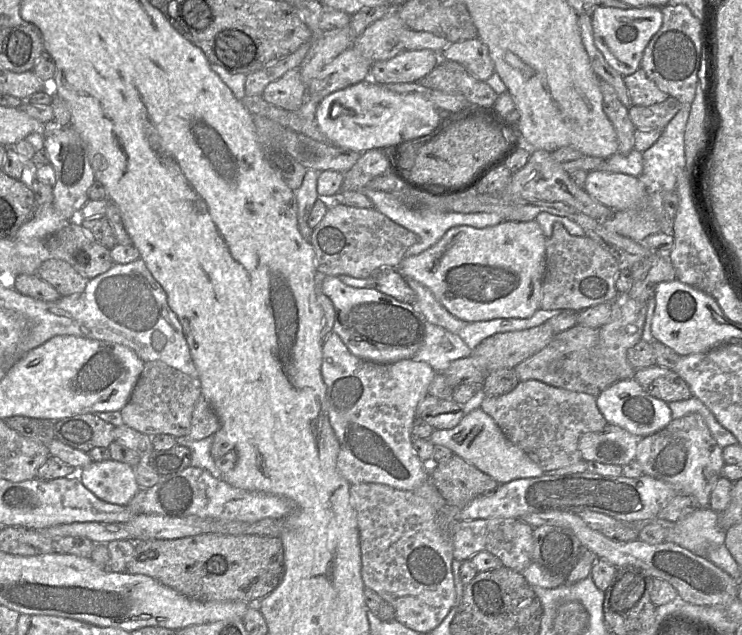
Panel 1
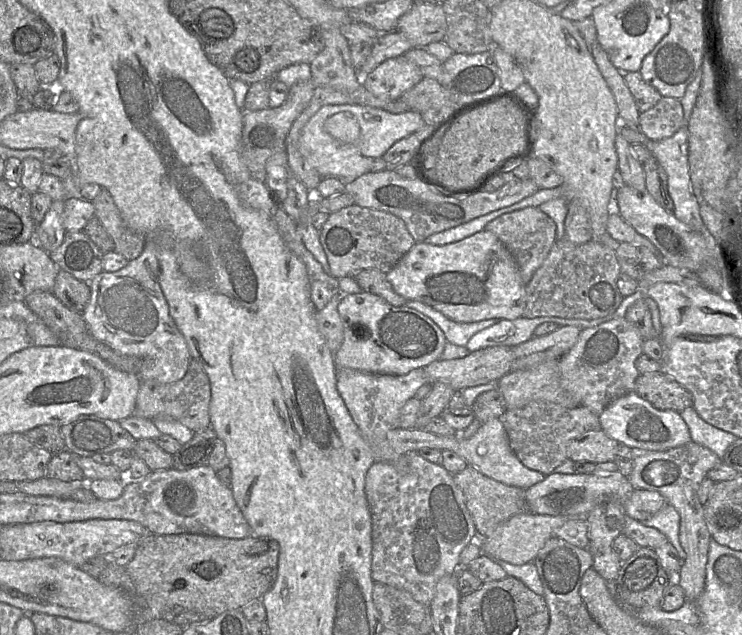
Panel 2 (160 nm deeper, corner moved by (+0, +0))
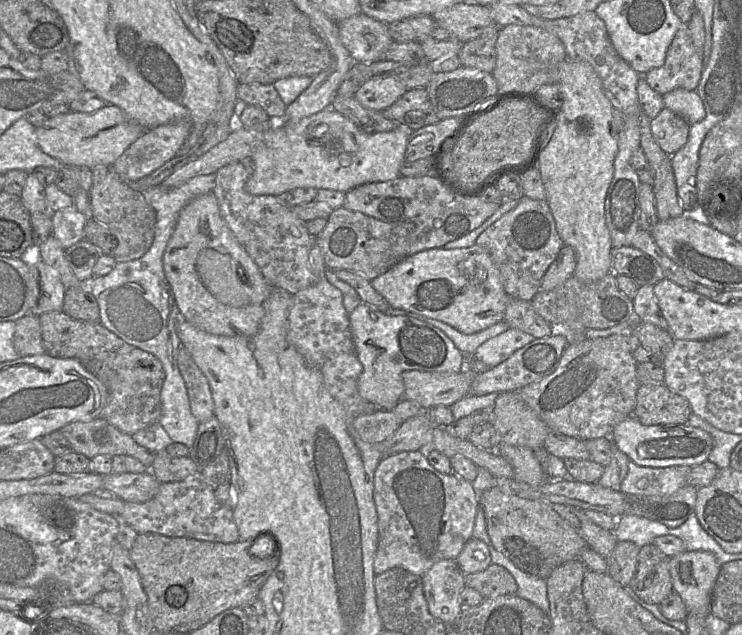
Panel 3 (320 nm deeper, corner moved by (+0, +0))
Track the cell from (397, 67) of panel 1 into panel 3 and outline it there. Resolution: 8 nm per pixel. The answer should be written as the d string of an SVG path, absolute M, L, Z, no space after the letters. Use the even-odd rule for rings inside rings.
M376 76L367 79L354 97L364 107L382 112L398 100L408 88L396 77Z

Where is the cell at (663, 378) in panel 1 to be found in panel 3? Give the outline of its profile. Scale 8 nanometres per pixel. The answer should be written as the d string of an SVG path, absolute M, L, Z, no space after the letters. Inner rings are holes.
M641 384L634 416L643 425L685 424L692 412L689 401L662 384Z

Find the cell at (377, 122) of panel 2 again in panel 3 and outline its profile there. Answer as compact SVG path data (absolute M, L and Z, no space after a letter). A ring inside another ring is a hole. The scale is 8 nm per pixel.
M331 107L301 119L296 124L276 121L262 135L251 155L253 174L245 184L251 195L278 196L296 188L330 189L346 193L367 183L385 182L400 176L412 130L397 124L387 132L369 133ZM340 129L353 135L357 150L347 152L340 141Z

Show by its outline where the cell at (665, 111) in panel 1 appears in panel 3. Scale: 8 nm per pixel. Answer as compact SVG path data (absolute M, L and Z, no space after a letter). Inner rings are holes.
M666 107L650 121L650 126L655 141L668 155L676 153L688 140L690 123Z

